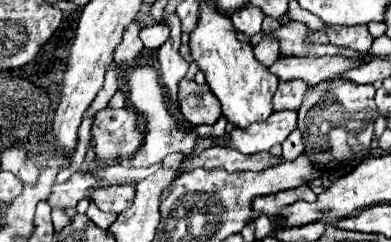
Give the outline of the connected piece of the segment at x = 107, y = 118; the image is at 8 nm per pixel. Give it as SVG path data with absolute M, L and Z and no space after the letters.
M131 107L123 109L103 109L93 121L93 139L95 139L95 157L99 163L117 163L131 157L143 135L137 129L139 115Z

